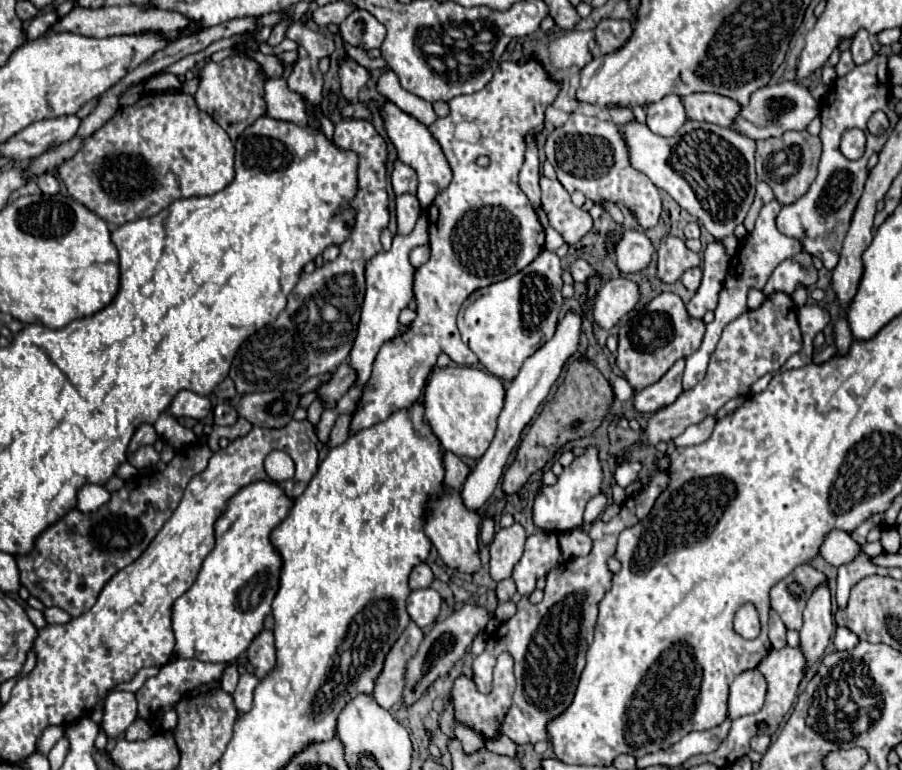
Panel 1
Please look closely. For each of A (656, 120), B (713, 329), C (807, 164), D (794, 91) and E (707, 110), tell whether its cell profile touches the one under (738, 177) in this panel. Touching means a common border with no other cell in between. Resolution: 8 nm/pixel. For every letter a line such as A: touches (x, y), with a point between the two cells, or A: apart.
A: touches (664, 135)
B: touches (737, 250)
C: touches (754, 161)
D: touches (745, 134)
E: touches (712, 123)

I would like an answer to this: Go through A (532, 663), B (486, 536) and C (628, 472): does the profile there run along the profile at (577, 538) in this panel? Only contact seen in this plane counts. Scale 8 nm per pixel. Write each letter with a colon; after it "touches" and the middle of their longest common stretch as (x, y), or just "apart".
A: touches (587, 554)
B: apart
C: apart

